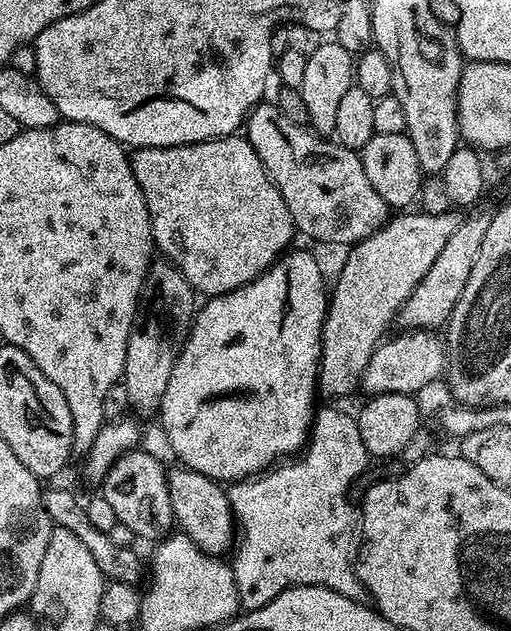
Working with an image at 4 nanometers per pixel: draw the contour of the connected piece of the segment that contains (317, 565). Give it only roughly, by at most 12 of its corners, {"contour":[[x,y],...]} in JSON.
{"contour":[[320,407],[294,459],[227,488],[244,609],[358,604],[358,419]]}

